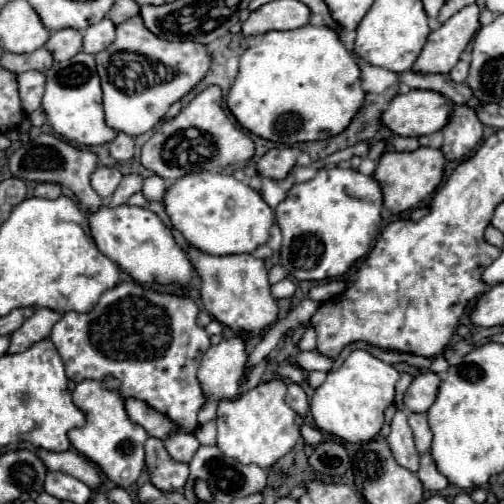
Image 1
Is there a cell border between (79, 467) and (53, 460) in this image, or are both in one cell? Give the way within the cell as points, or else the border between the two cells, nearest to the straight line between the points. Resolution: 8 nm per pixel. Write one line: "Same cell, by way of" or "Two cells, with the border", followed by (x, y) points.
Same cell, by way of (58, 461)

